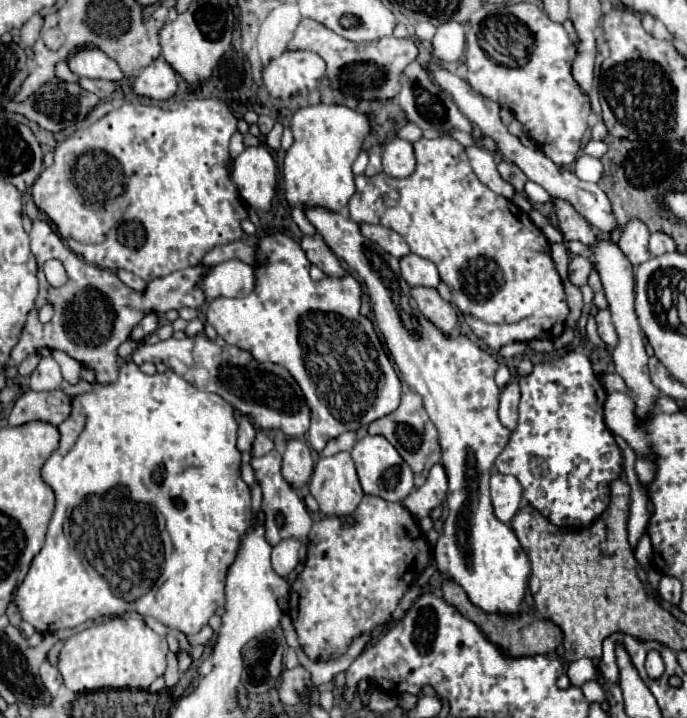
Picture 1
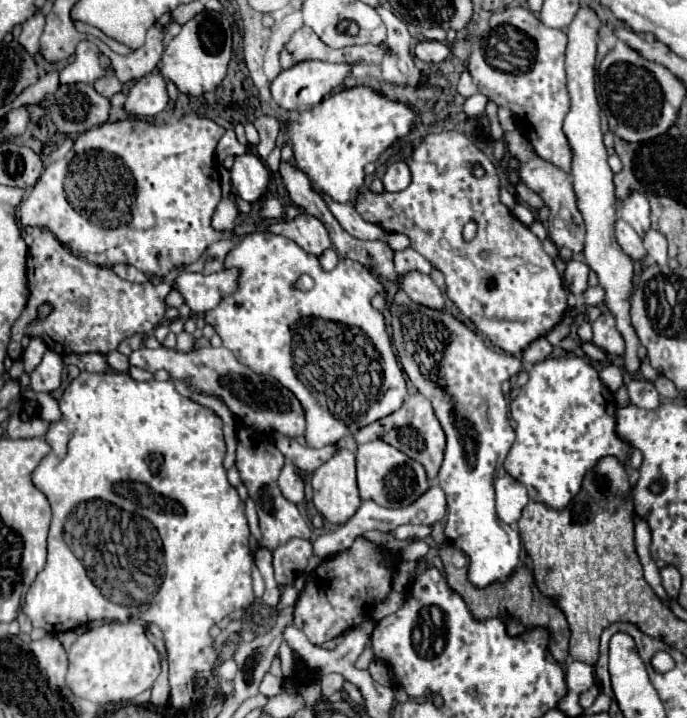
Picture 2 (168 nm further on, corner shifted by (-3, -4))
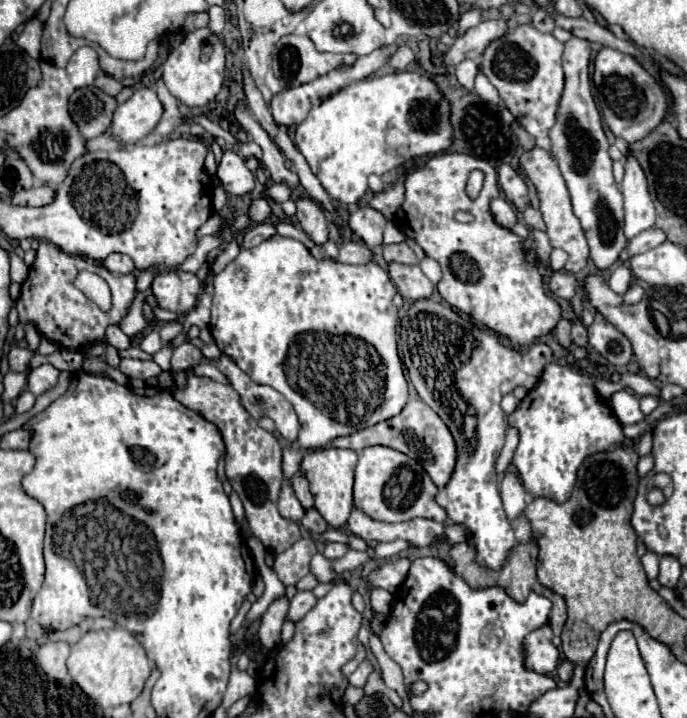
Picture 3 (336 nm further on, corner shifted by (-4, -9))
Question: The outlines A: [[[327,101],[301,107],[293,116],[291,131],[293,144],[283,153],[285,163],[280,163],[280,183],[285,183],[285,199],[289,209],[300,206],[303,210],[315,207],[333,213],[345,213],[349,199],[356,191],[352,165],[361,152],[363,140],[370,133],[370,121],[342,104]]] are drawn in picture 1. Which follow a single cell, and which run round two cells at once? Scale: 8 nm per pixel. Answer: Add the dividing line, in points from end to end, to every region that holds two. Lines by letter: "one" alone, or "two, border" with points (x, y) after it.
A: one

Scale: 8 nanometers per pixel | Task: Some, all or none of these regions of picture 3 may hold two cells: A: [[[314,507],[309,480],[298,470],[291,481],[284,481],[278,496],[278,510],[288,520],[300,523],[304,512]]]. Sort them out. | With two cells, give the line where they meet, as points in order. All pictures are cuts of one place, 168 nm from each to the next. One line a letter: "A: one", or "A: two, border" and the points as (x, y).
A: two, border (290, 481), (296, 498), (305, 510)

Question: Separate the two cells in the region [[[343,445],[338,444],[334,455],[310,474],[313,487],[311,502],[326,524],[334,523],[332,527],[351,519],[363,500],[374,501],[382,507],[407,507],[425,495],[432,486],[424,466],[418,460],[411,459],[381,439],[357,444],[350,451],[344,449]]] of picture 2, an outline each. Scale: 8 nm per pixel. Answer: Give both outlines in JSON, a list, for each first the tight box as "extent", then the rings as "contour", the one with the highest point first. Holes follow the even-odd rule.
[{"extent":[354,439,432,507],"contour":[[[381,439],[357,444],[354,452],[360,499],[374,501],[382,507],[407,507],[425,495],[432,486],[424,466],[418,460],[411,459],[409,455]]]},{"extent":[311,444,363,527],"contour":[[[338,444],[334,455],[330,456],[323,465],[320,465],[311,476],[311,487],[313,487],[313,499],[311,502],[316,507],[326,524],[334,523],[332,527],[337,527],[346,523],[348,519],[358,510],[363,499],[360,499],[355,465],[354,449],[344,449],[344,444]]]}]

